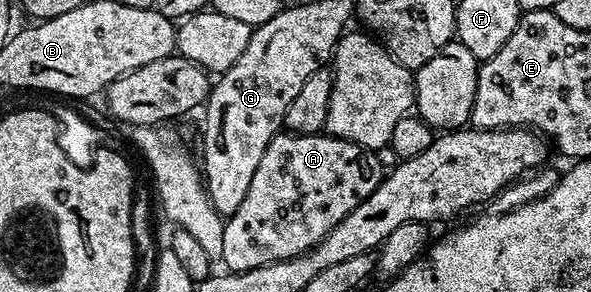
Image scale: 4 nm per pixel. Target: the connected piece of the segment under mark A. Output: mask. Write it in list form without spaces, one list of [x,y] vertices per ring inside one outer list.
[[[278,132],[267,144],[243,204],[228,215],[220,261],[229,272],[247,272],[307,252],[381,182],[383,171],[376,153],[364,146],[319,134]]]

